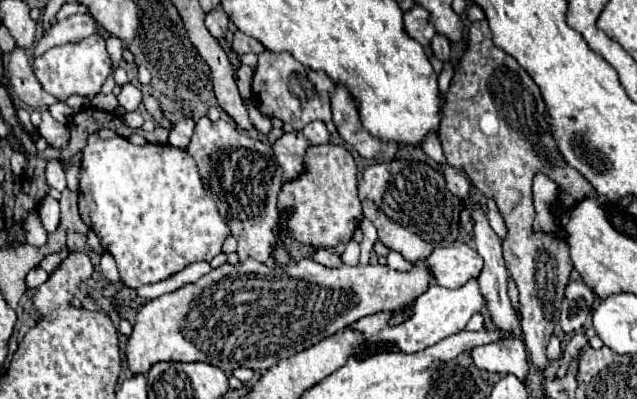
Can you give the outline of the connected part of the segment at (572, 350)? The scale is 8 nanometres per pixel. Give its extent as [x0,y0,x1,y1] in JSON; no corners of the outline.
[556,334,588,378]

